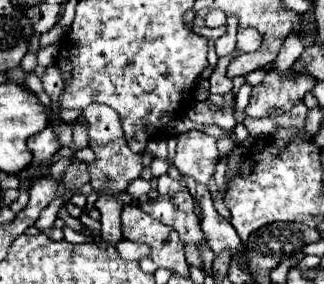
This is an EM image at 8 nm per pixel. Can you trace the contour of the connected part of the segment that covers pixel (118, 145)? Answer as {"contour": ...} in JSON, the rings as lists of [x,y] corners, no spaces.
{"contour":[[[89,105],[83,113],[81,113],[83,125],[87,127],[89,133],[89,149],[93,149],[95,153],[95,161],[87,165],[89,171],[89,185],[101,195],[101,197],[117,197],[121,193],[127,191],[129,183],[141,177],[143,171],[143,155],[141,153],[133,153],[123,137],[123,129],[119,123],[119,115],[107,107],[107,105]]]}

